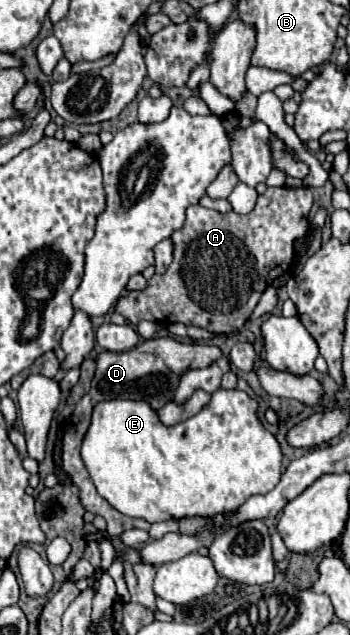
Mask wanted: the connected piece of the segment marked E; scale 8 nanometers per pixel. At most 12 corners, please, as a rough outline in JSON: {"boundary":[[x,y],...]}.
{"boundary":[[218,389],[174,427],[96,403],[82,461],[148,523],[266,495],[282,451],[258,401]]}

